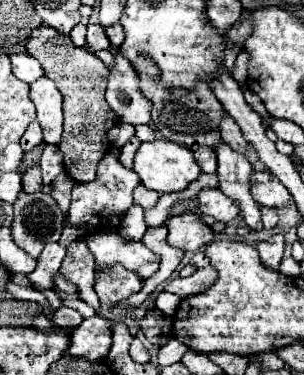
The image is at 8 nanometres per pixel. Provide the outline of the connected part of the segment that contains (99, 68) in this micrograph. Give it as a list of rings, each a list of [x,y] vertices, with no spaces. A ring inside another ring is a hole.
[[[46,25],[32,31],[26,49],[42,63],[46,77],[56,83],[64,97],[64,135],[58,145],[58,149],[64,153],[64,171],[76,183],[90,183],[96,179],[98,161],[110,149],[106,135],[114,125],[118,125],[116,113],[104,99],[110,69],[98,59],[98,55],[76,47],[68,35]]]

